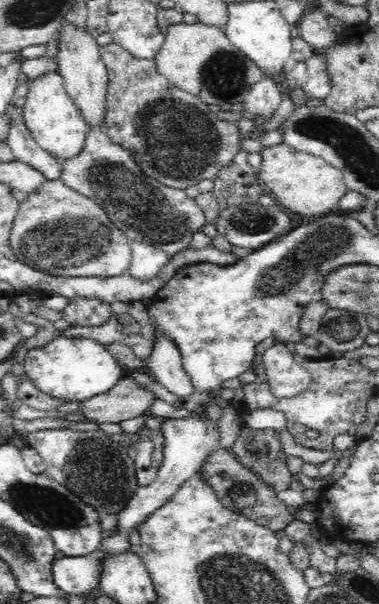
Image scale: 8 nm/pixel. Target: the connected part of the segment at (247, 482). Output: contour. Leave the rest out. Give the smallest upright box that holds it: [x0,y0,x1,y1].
[200,447,294,531]

